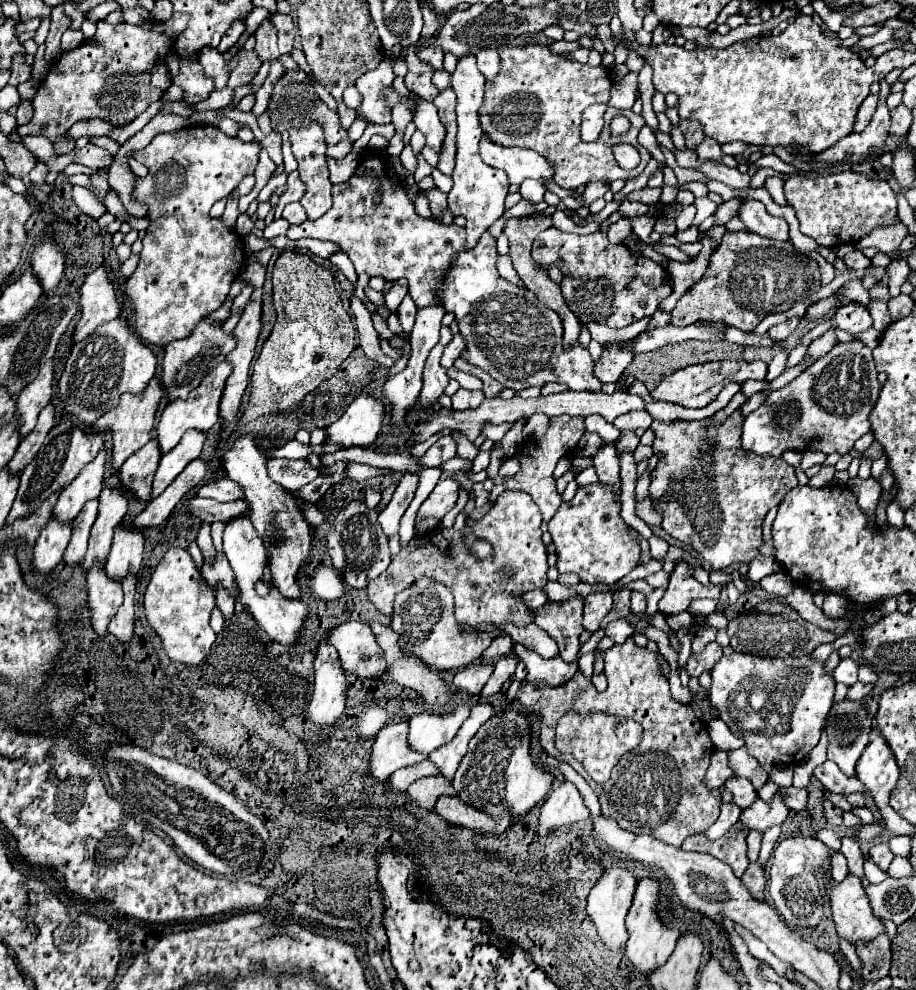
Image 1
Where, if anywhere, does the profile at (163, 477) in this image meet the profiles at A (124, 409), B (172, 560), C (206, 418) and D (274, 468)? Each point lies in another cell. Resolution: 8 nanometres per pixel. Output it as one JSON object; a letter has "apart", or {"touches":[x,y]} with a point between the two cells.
{"A":"apart","B":"apart","C":{"touches":[182,438]},"D":"apart"}

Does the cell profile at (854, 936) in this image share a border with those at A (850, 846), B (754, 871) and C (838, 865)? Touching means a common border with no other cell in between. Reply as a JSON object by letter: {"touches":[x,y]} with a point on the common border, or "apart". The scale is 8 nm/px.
{"A":{"touches":[854,875]},"B":"apart","C":{"touches":[838,882]}}

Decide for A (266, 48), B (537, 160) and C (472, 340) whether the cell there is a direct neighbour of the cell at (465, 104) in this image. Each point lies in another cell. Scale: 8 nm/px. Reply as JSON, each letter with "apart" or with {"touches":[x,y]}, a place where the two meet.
{"A":"apart","B":{"touches":[489,164]},"C":{"touches":[477,241]}}

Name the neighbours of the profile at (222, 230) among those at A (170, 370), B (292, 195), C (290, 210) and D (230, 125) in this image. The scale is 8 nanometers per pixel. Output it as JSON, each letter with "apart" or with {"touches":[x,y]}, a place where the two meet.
{"A":{"touches":[186,336]},"B":"apart","C":"apart","D":{"touches":[225,133]}}

